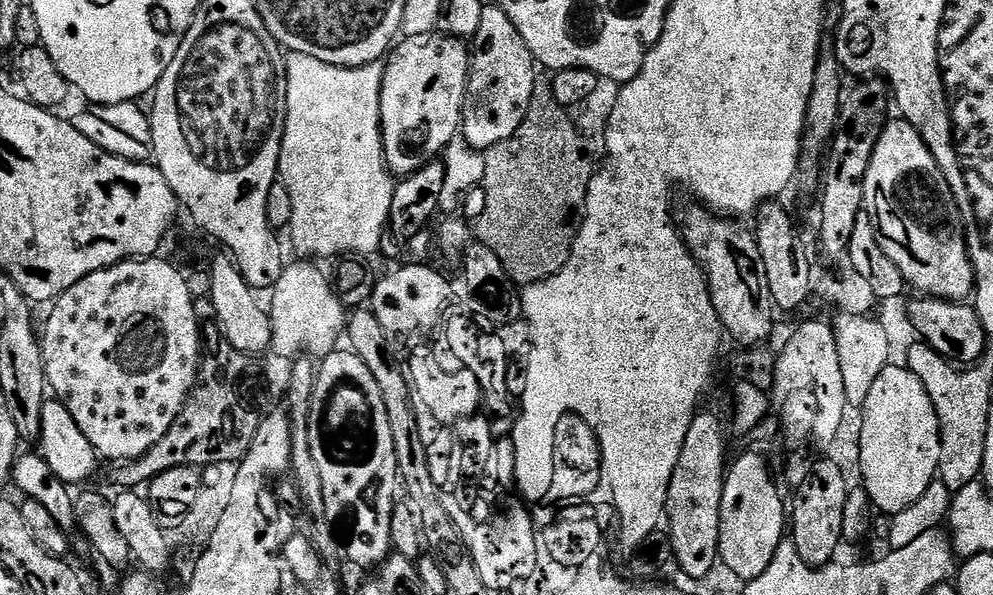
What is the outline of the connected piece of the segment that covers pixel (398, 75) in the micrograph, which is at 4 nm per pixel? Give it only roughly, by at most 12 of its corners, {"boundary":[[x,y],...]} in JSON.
{"boundary":[[404,38],[384,64],[380,140],[400,178],[458,136],[469,49]]}

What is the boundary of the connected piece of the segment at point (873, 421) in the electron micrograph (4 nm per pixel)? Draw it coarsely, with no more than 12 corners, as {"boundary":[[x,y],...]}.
{"boundary":[[889,363],[860,416],[871,507],[913,506],[940,471],[926,386]]}

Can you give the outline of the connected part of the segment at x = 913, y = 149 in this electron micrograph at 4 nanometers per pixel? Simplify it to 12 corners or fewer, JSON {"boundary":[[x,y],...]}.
{"boundary":[[889,119],[863,211],[909,289],[964,302],[970,244],[918,130]]}

